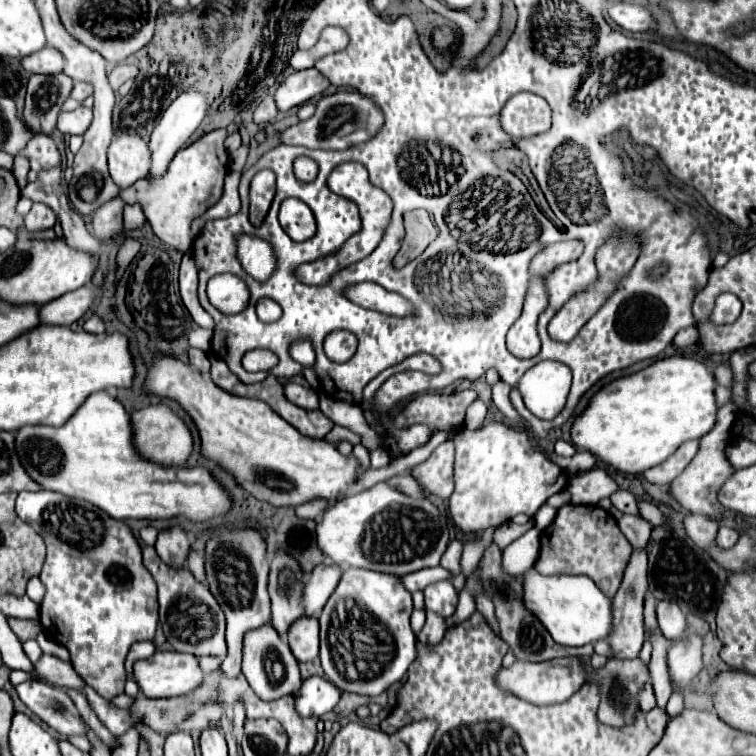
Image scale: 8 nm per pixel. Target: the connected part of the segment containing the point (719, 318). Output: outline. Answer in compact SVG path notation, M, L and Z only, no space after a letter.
M722 293L716 299L714 311L712 311L712 321L714 323L734 323L740 315L740 299L730 293Z

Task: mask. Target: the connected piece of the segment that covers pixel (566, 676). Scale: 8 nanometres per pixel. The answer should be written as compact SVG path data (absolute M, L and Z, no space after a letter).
M566 657L548 663L516 661L510 667L500 667L494 681L506 693L516 695L518 699L524 699L534 705L554 705L570 699L586 683L586 669L582 669L582 657Z

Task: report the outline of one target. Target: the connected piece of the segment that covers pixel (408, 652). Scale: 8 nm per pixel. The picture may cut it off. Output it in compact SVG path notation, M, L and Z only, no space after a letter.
M346 569L336 591L332 593L318 617L320 661L326 679L338 685L342 691L352 691L360 695L380 695L392 683L400 681L416 655L416 635L410 629L412 609L412 595L404 587L400 577L390 577L388 573L374 573L368 569Z

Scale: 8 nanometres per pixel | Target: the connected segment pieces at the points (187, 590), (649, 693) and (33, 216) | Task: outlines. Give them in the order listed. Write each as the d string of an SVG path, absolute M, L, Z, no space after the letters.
M144 547L144 565L158 583L160 625L172 649L180 653L190 653L196 657L212 655L212 657L224 659L226 657L226 641L224 641L226 619L218 601L208 591L208 585L200 583L186 565L182 569L174 569L166 565L158 557L154 547Z
M646 683L642 685L642 689L638 691L638 705L642 711L650 711L656 707L656 697L654 697L654 691L652 691L652 685Z
M34 203L30 213L24 217L24 225L28 231L44 231L56 225L56 213L44 203Z

